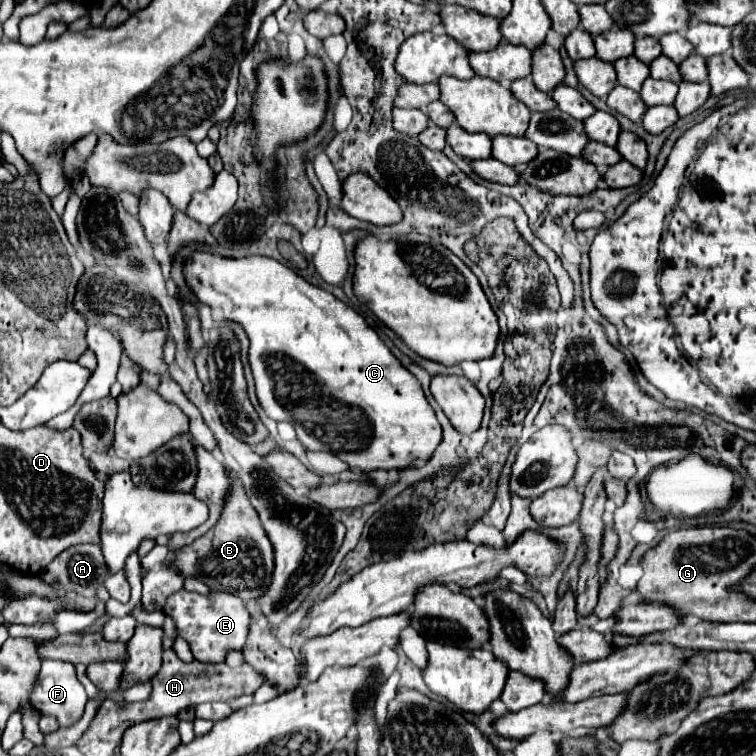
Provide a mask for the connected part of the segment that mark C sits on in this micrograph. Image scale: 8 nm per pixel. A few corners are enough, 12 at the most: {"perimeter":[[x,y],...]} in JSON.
{"perimeter":[[194,252],[262,408],[350,468],[442,440],[366,320],[266,256]]}

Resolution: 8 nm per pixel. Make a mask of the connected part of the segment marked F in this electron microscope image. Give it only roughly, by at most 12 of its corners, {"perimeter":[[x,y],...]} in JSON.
{"perimeter":[[42,658],[30,702],[60,728],[82,718],[74,664]]}

